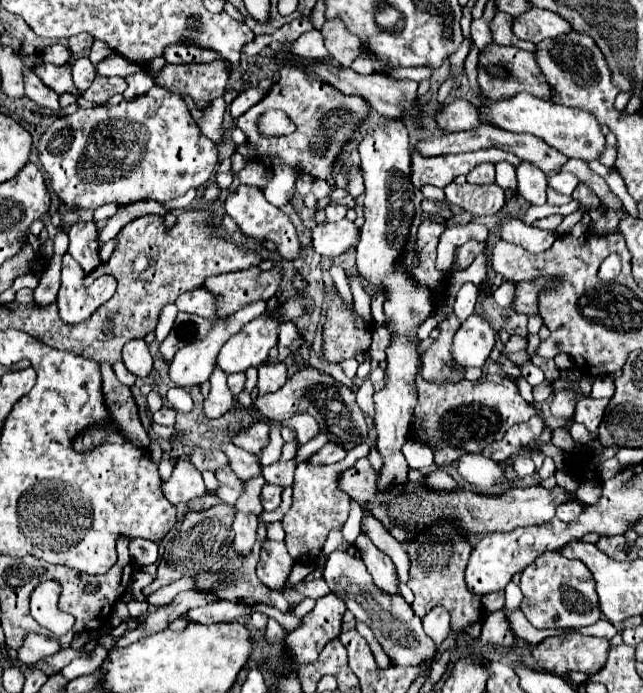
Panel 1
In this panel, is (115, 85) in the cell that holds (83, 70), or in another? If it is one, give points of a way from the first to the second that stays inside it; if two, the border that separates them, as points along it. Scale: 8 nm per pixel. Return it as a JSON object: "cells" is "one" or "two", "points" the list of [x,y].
{"cells":"two","points":[[82,94],[93,84],[95,77],[98,76]]}

